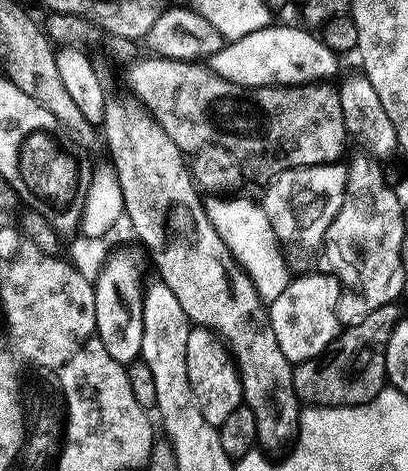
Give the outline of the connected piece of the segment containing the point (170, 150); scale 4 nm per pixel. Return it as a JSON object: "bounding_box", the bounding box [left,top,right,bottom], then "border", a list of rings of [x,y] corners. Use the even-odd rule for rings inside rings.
{"bounding_box":[102,89,302,451],"border":[[[109,89],[104,95],[104,124],[102,127],[102,142],[108,145],[108,154],[110,164],[116,170],[118,176],[118,184],[120,191],[124,197],[124,213],[127,221],[132,221],[132,230],[138,237],[144,241],[143,249],[149,250],[152,253],[152,262],[156,265],[159,281],[164,283],[166,288],[170,288],[170,292],[174,292],[174,296],[178,296],[178,304],[182,304],[182,312],[186,312],[189,323],[199,326],[206,326],[217,331],[221,338],[226,341],[230,353],[235,361],[236,369],[240,371],[240,383],[244,389],[243,405],[250,408],[250,412],[254,412],[254,424],[256,425],[256,441],[261,447],[265,446],[268,450],[283,451],[295,439],[300,429],[300,411],[302,403],[297,398],[294,388],[292,387],[292,368],[293,363],[286,360],[286,356],[282,356],[282,348],[278,348],[278,340],[274,340],[274,328],[268,323],[268,312],[265,303],[256,288],[252,279],[244,272],[244,270],[235,266],[232,261],[228,249],[225,248],[222,240],[208,220],[208,211],[205,203],[200,203],[202,199],[201,191],[198,189],[195,182],[192,181],[192,171],[186,165],[186,154],[178,148],[178,144],[174,144],[174,140],[170,140],[170,136],[166,136],[166,132],[162,128],[162,124],[158,124],[158,120],[149,110],[141,104],[140,99],[133,96],[127,89],[111,90]]]}

